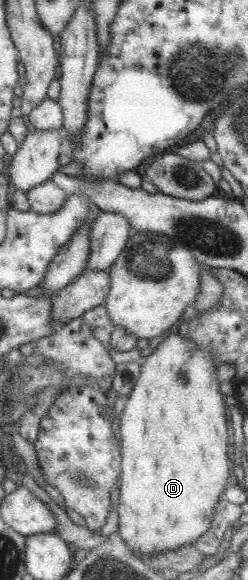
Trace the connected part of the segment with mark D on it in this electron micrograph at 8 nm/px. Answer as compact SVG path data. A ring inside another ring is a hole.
M178 333L170 334L163 342L155 343L156 347L153 353L145 356L140 361L140 372L135 385L131 388L127 400L120 412L119 425L119 442L121 450L121 472L118 482L118 500L116 511L118 514L116 533L122 541L130 548L130 551L135 556L140 554L156 554L156 552L164 552L164 550L173 550L180 546L191 545L204 532L207 532L210 527L210 522L213 518L214 508L217 501L221 498L224 492L226 483L229 482L229 458L227 458L230 450L231 431L229 429L228 409L221 392L219 392L219 383L215 377L215 368L217 365L213 363L213 351L209 349L197 349L197 345L193 341L183 337Z

